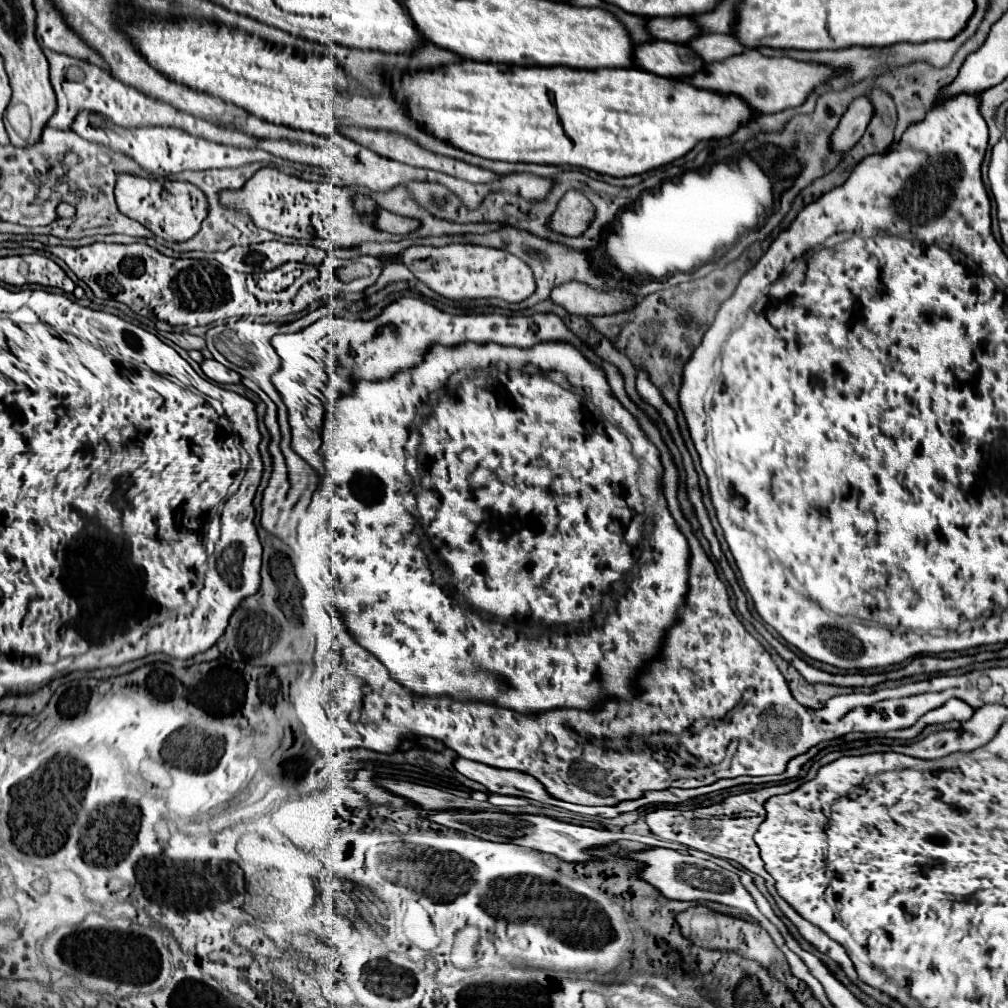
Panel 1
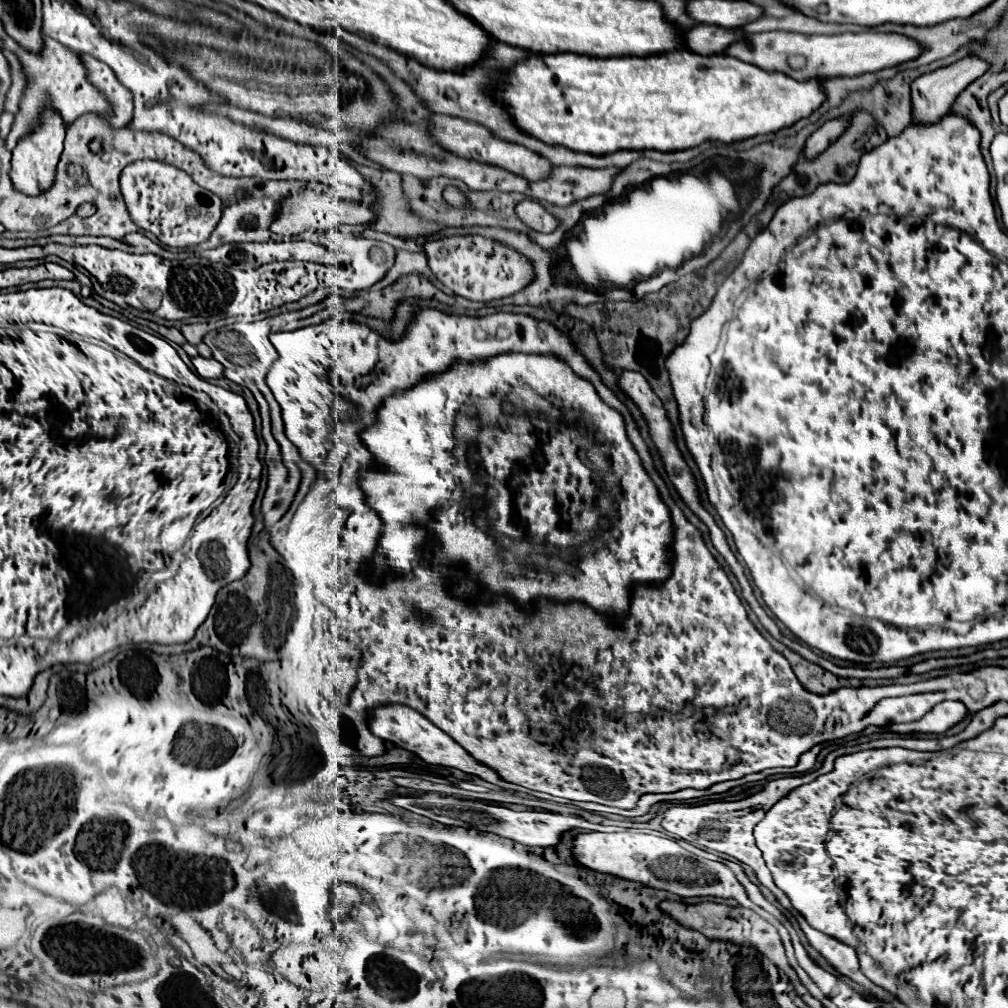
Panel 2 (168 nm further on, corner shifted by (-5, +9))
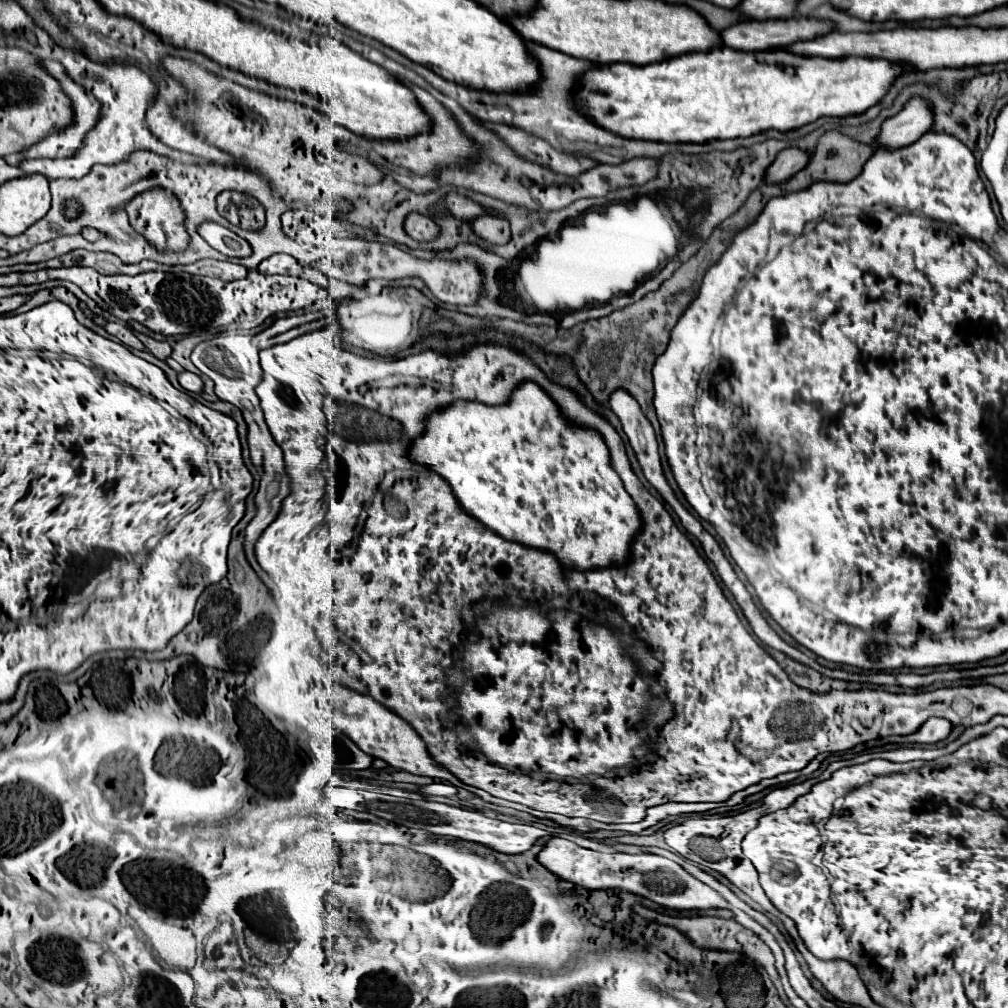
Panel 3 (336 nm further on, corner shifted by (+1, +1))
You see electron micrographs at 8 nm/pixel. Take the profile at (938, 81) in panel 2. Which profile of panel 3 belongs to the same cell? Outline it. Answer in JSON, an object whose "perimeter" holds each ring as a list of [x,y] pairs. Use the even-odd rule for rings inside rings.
{"perimeter":[[[914,97],[898,115],[888,117],[882,123],[876,145],[884,149],[906,147],[918,141],[918,137],[922,137],[926,131],[930,131],[930,121],[930,105],[926,105],[926,101],[922,101],[920,97]]]}

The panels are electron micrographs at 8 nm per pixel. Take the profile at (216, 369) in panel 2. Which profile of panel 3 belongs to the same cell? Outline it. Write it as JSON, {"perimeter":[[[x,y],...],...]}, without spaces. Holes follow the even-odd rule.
{"perimeter":[[[188,371],[178,373],[178,383],[188,393],[200,393],[202,391],[202,379],[194,373],[188,373]]]}

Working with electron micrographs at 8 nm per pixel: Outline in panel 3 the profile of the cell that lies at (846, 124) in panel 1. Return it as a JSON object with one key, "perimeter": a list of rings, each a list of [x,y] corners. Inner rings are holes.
{"perimeter":[[[796,147],[784,149],[784,151],[778,153],[778,157],[774,159],[774,163],[766,169],[764,183],[768,183],[768,185],[782,183],[790,175],[798,173],[798,169],[802,169],[806,163],[808,163],[808,153],[806,151],[800,151]]]}

